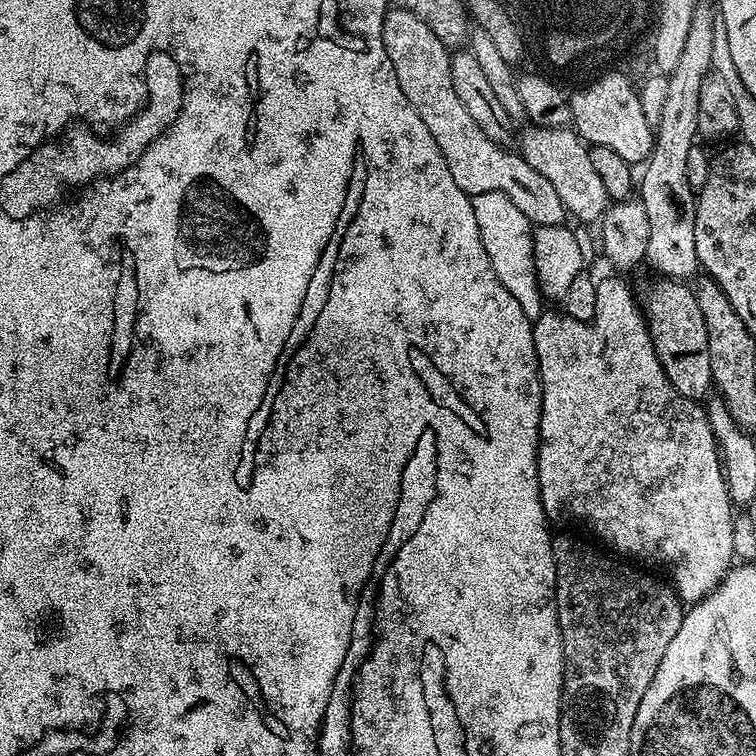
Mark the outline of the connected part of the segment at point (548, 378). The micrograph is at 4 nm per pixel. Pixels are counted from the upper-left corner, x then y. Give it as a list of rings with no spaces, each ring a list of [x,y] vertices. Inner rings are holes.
[[[600,282],[596,285],[596,313],[591,322],[575,320],[561,314],[559,311],[556,312],[541,311],[540,316],[532,321],[534,350],[538,354],[538,366],[540,367],[540,443],[536,449],[536,469],[538,470],[544,515],[552,522],[556,522],[559,516],[569,516],[570,519],[585,524],[598,539],[605,540],[609,544],[607,547],[613,553],[619,554],[621,557],[632,558],[628,556],[637,556],[640,560],[653,560],[656,564],[665,564],[668,567],[669,574],[667,573],[667,575],[670,577],[670,583],[675,588],[676,593],[679,594],[681,601],[695,602],[701,600],[702,597],[710,595],[722,583],[724,575],[734,564],[732,554],[734,550],[733,520],[718,520],[716,522],[718,524],[716,526],[716,538],[712,538],[712,536],[710,538],[698,538],[698,536],[694,536],[694,530],[698,526],[692,524],[692,520],[690,522],[688,520],[678,520],[686,512],[684,506],[686,508],[692,506],[694,494],[696,496],[702,494],[700,496],[700,500],[702,500],[704,494],[706,494],[704,488],[706,490],[714,488],[714,484],[712,484],[714,478],[708,478],[708,476],[722,471],[722,457],[716,442],[716,436],[712,433],[712,427],[708,421],[707,411],[697,401],[688,400],[682,394],[678,394],[678,390],[674,390],[670,378],[666,378],[666,374],[658,362],[658,354],[654,350],[654,342],[650,338],[648,322],[637,297],[635,300],[632,296],[620,296],[620,292],[616,288],[612,288],[608,292],[607,286]],[[668,524],[672,524],[672,530],[670,530],[670,534],[662,536],[660,528],[664,528],[668,532]],[[644,528],[650,528],[650,532],[654,528],[654,532],[644,534]],[[644,536],[646,538],[648,536],[658,538],[660,536],[660,538],[658,538],[658,542],[644,544]]]

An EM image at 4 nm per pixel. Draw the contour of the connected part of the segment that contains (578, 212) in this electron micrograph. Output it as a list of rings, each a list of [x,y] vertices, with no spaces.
[[[528,126],[524,133],[519,133],[518,151],[542,178],[546,178],[554,185],[558,198],[562,198],[564,211],[576,220],[599,221],[608,209],[609,199],[606,186],[602,186],[594,166],[590,163],[589,145],[580,139],[579,134],[571,127],[538,128]]]

